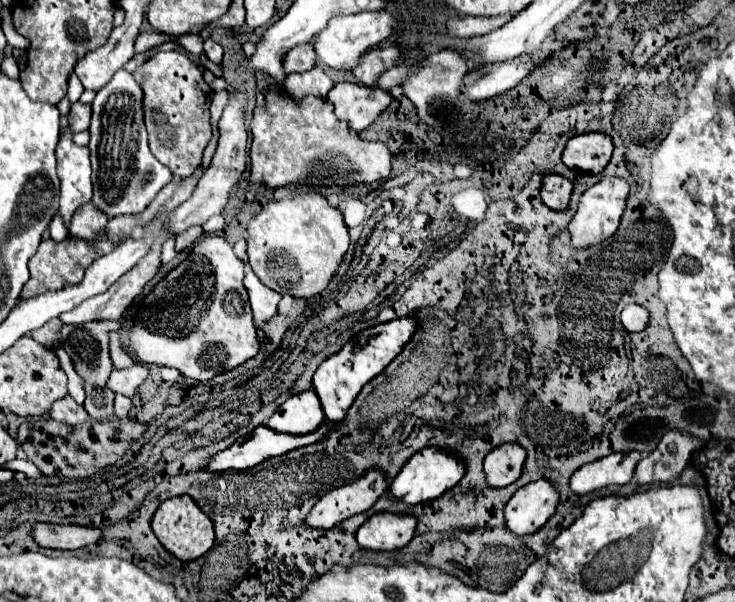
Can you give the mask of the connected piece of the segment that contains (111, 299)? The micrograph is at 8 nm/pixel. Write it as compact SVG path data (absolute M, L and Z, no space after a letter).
M159 239L153 247L151 247L151 251L149 251L149 255L145 255L131 271L127 271L127 275L123 275L115 285L111 285L105 293L101 293L101 295L95 295L95 297L91 297L91 299L87 299L87 301L83 301L79 307L75 307L73 311L69 311L69 313L63 313L59 319L65 323L65 325L81 325L81 323L87 323L87 321L103 321L103 319L109 319L109 321L119 321L121 319L121 315L123 315L123 311L127 309L127 305L143 291L143 287L147 285L147 281L151 281L153 277L155 277L155 273L157 273L157 269L159 269L159 255L161 255L161 243L163 243L163 239Z

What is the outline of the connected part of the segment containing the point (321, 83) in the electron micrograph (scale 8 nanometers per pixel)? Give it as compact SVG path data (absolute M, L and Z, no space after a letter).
M313 67L311 71L289 75L283 83L283 89L287 89L287 95L295 101L301 101L307 95L325 99L333 87L335 87L335 81L321 67Z

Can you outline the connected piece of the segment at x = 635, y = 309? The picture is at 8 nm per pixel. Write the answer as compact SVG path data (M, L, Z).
M627 305L623 311L621 311L621 323L623 327L633 333L633 331L643 331L647 327L647 309L641 307L641 305Z

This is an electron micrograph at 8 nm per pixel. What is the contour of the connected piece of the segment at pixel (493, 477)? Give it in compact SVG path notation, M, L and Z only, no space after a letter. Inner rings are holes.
M499 445L485 457L485 479L489 487L507 487L521 477L525 451L519 445Z

